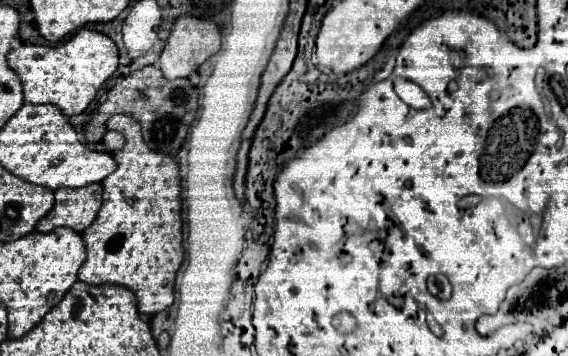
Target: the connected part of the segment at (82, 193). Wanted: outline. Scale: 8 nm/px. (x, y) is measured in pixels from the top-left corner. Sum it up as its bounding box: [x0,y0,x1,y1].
[36,183,102,233]

